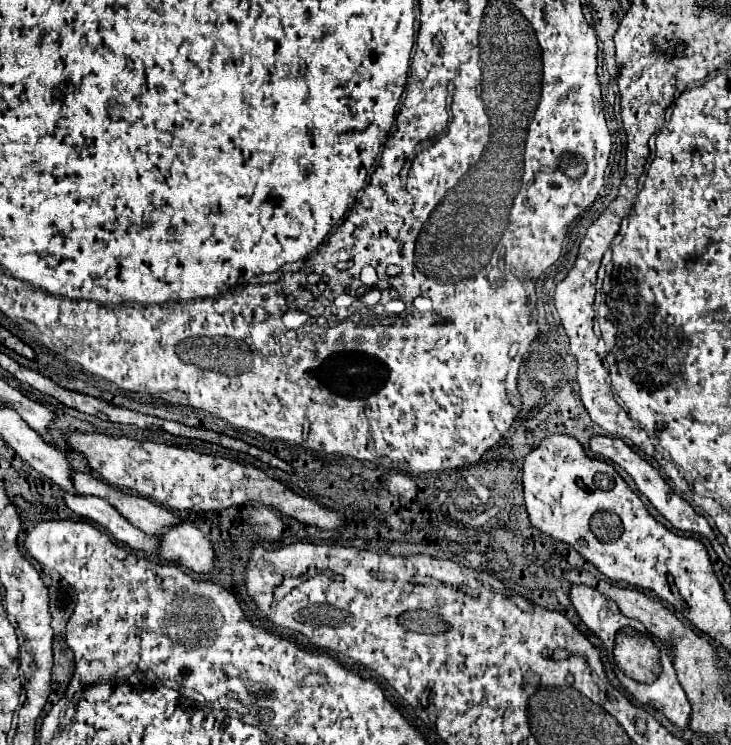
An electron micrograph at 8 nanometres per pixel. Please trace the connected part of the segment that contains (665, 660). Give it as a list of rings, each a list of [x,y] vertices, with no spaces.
[[[659,641],[659,649],[661,649],[661,665],[663,665],[663,671],[661,671],[659,679],[655,683],[651,683],[651,685],[625,681],[623,687],[639,703],[661,711],[675,727],[687,729],[689,721],[691,721],[689,699],[687,699],[683,687],[677,681],[677,673],[675,673],[675,667],[671,663],[669,649],[661,641]]]

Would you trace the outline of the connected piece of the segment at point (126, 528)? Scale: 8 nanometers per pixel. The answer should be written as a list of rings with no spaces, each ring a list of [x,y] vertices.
[[[63,491],[63,499],[67,507],[97,523],[99,527],[107,529],[117,541],[129,545],[135,551],[145,551],[147,557],[155,557],[159,551],[159,539],[155,535],[147,535],[145,531],[133,527],[115,507],[111,507],[107,501],[91,495],[71,495]]]

